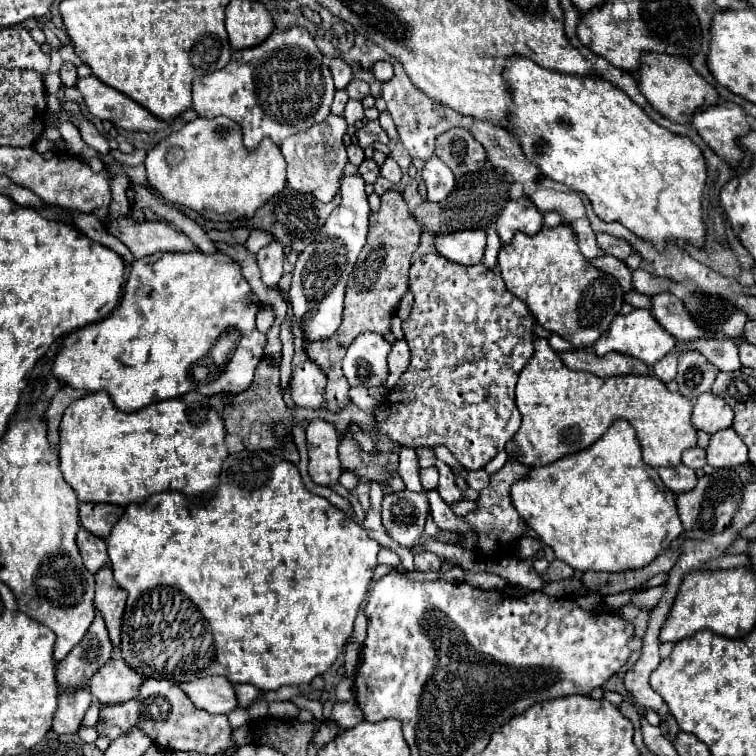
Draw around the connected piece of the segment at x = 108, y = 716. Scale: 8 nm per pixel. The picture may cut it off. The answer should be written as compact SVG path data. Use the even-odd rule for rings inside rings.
M144 678L138 698L132 702L120 702L116 706L100 704L100 720L96 724L98 736L106 736L116 740L130 728L144 730L152 742L164 750L188 750L188 752L204 752L204 754L218 754L230 748L236 748L232 740L232 728L226 716L212 716L204 710L192 706L188 696L172 682L158 680L158 678ZM150 698L158 698L164 704L150 704Z

